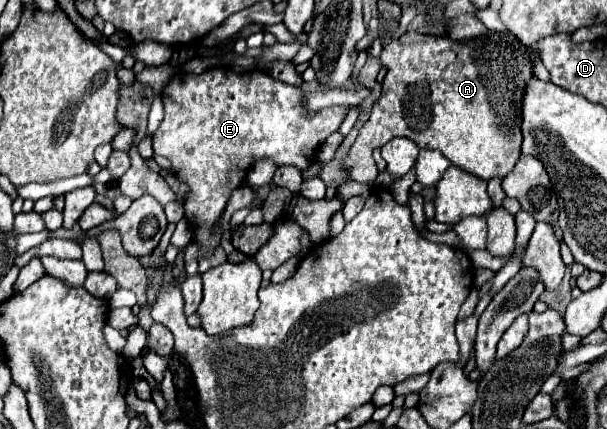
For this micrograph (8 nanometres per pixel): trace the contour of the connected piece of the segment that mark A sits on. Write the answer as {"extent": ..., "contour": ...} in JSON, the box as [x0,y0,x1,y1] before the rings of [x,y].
{"extent":[344,31,540,185],"contour":[[[416,31],[404,33],[398,39],[388,37],[380,55],[382,65],[388,69],[382,81],[382,97],[374,103],[370,119],[360,129],[356,143],[346,157],[344,165],[348,169],[348,177],[364,185],[374,185],[380,171],[372,159],[372,149],[382,147],[394,137],[408,137],[420,149],[438,149],[446,159],[452,161],[452,165],[462,167],[480,179],[508,175],[520,159],[522,95],[528,81],[534,79],[532,65],[536,57],[540,57],[536,47],[522,47],[518,37],[498,31],[490,31],[482,37],[466,41],[454,41],[448,35],[424,35]]]}

